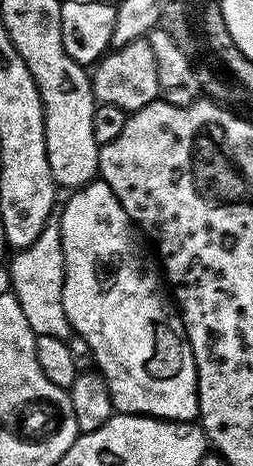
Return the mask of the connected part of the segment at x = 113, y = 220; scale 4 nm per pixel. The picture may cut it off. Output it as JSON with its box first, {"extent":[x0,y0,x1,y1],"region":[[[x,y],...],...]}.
{"extent":[61,180,199,422],"region":[[[102,180],[89,183],[74,191],[75,206],[67,206],[61,213],[63,224],[63,267],[65,280],[63,281],[63,303],[65,312],[71,321],[71,329],[80,338],[84,338],[93,352],[98,369],[107,380],[107,387],[111,393],[111,405],[116,411],[124,414],[146,414],[152,418],[166,418],[169,422],[195,422],[199,417],[199,384],[195,377],[195,358],[191,355],[191,346],[187,342],[187,335],[183,333],[183,320],[179,317],[178,309],[169,297],[168,287],[165,285],[161,266],[153,257],[152,251],[139,243],[140,231],[130,216],[121,208],[121,200],[113,196],[113,188]]]}

